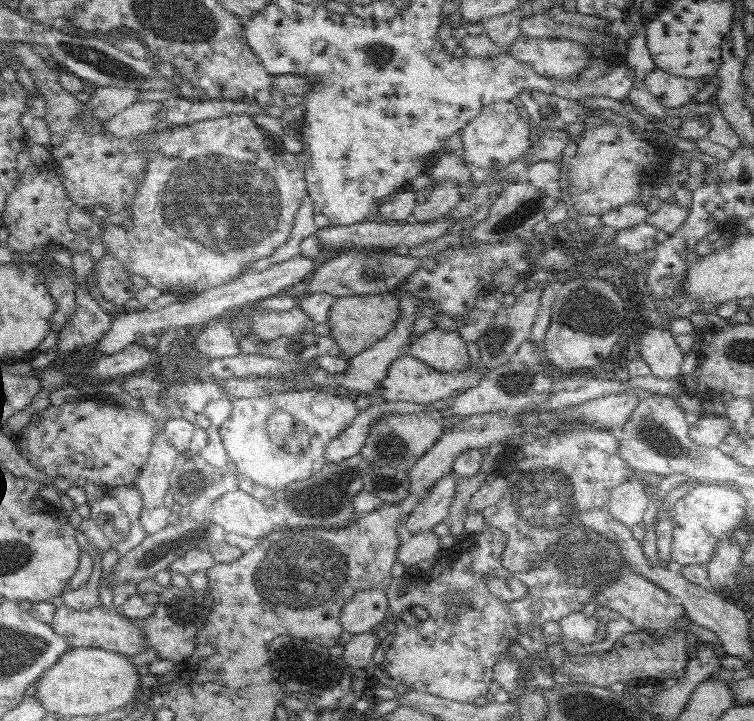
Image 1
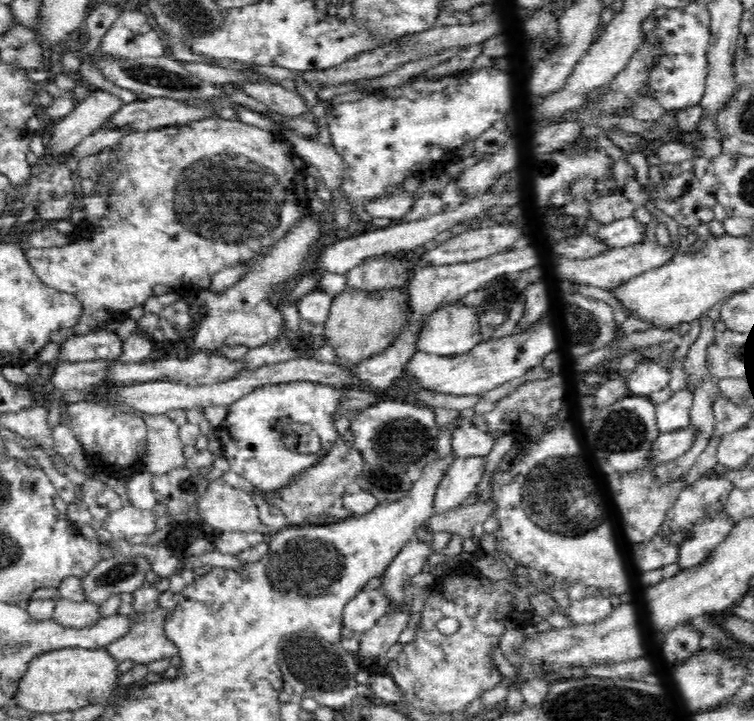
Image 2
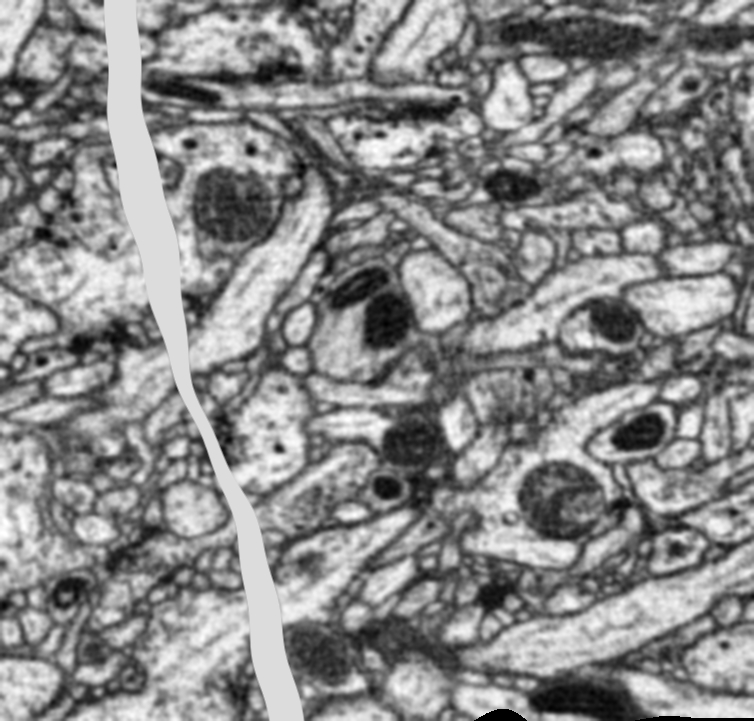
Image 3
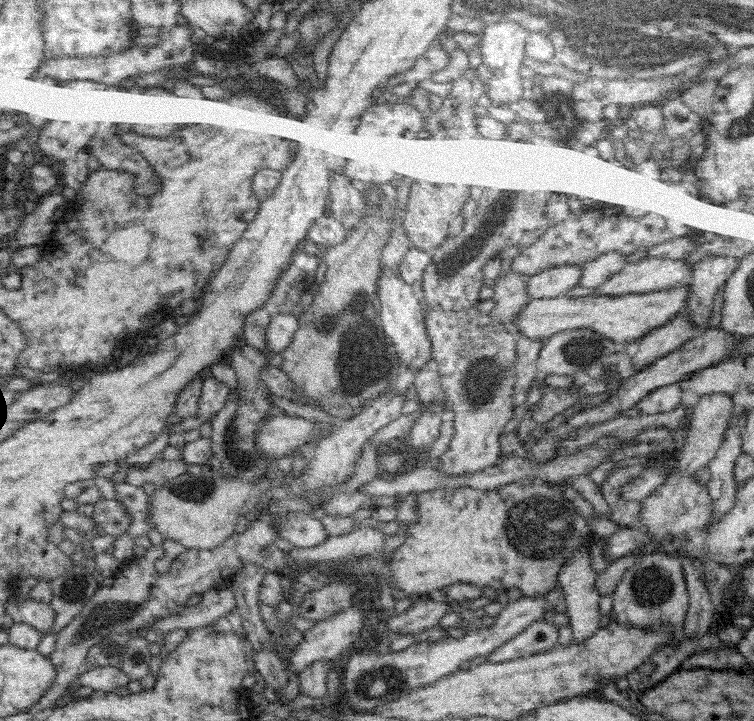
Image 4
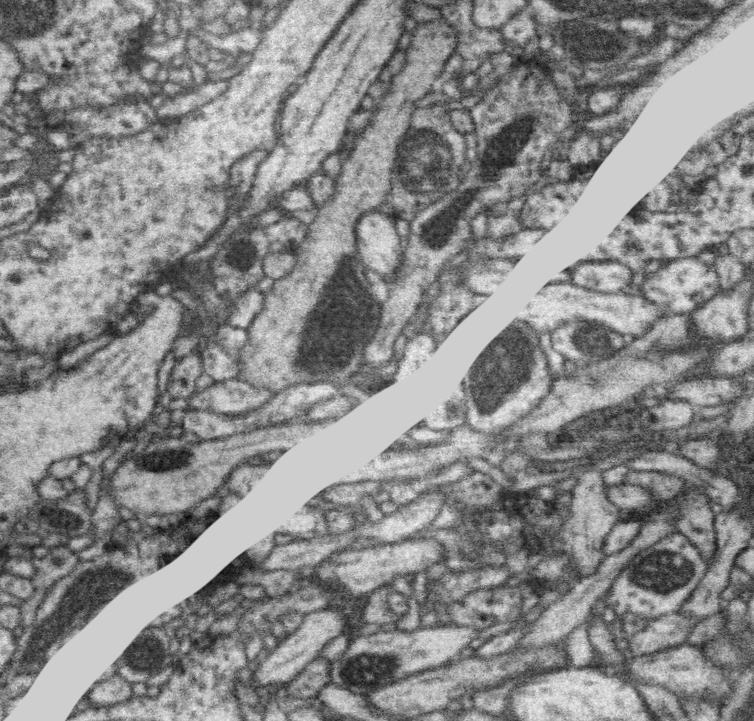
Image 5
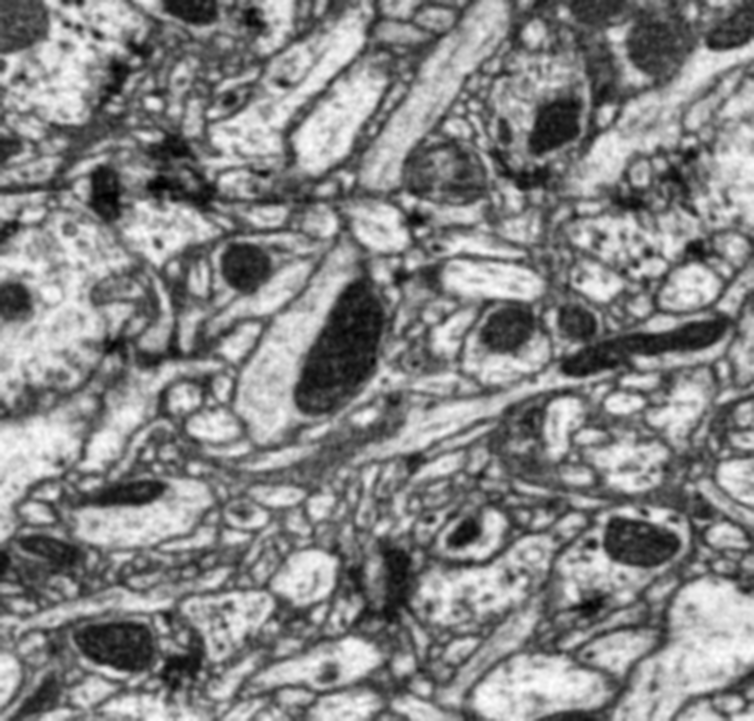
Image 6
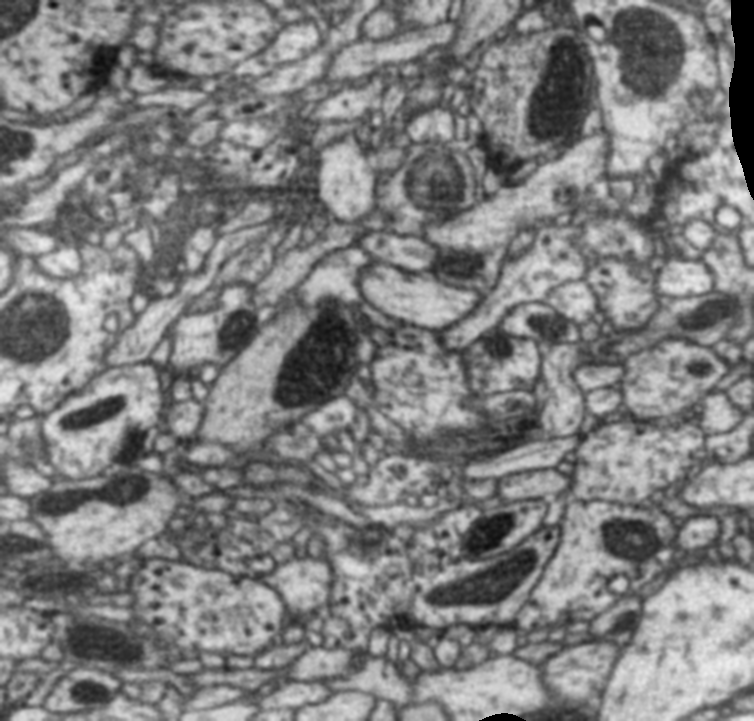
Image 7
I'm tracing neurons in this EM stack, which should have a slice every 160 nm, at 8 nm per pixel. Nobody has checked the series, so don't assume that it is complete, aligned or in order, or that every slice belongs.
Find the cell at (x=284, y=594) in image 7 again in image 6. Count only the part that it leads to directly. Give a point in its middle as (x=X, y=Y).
(x=307, y=577)

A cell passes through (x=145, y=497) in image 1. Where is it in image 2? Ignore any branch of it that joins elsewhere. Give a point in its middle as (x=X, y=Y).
(x=165, y=454)

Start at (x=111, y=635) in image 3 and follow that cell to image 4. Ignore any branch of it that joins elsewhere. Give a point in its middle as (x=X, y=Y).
(x=217, y=602)

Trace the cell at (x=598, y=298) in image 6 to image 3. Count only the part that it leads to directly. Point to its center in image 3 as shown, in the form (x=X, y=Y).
(x=645, y=237)

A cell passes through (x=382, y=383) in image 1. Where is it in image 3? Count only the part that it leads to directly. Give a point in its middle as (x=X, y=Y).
(x=541, y=319)

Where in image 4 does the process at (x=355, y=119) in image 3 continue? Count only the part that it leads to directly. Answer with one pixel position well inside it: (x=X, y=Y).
(x=387, y=129)

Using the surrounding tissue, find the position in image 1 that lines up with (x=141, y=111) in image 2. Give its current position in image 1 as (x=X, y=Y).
(x=133, y=113)

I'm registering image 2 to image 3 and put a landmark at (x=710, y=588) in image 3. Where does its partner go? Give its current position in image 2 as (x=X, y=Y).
(x=668, y=601)

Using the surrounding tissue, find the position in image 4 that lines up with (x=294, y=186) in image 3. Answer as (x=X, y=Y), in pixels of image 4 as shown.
(x=281, y=188)

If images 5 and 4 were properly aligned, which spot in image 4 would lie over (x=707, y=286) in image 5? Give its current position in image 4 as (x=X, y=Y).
(x=689, y=279)

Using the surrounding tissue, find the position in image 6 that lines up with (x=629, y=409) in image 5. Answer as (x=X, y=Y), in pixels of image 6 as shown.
(x=606, y=392)

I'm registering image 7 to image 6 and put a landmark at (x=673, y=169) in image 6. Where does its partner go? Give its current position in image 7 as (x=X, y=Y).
(x=660, y=167)

